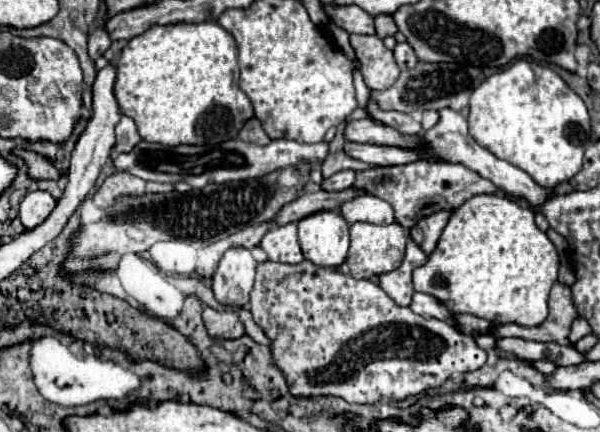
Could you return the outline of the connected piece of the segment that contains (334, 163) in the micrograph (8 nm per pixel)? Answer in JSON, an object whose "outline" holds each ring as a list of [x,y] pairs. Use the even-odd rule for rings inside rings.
{"outline":[[[345,122],[337,126],[337,136],[333,138],[331,142],[331,152],[327,156],[327,160],[323,162],[323,178],[329,178],[341,170],[365,170],[365,168],[373,168],[373,166],[367,166],[359,160],[353,160],[349,156],[345,156],[343,152],[343,144],[345,144],[345,138],[343,138],[343,130],[345,130]]]}

